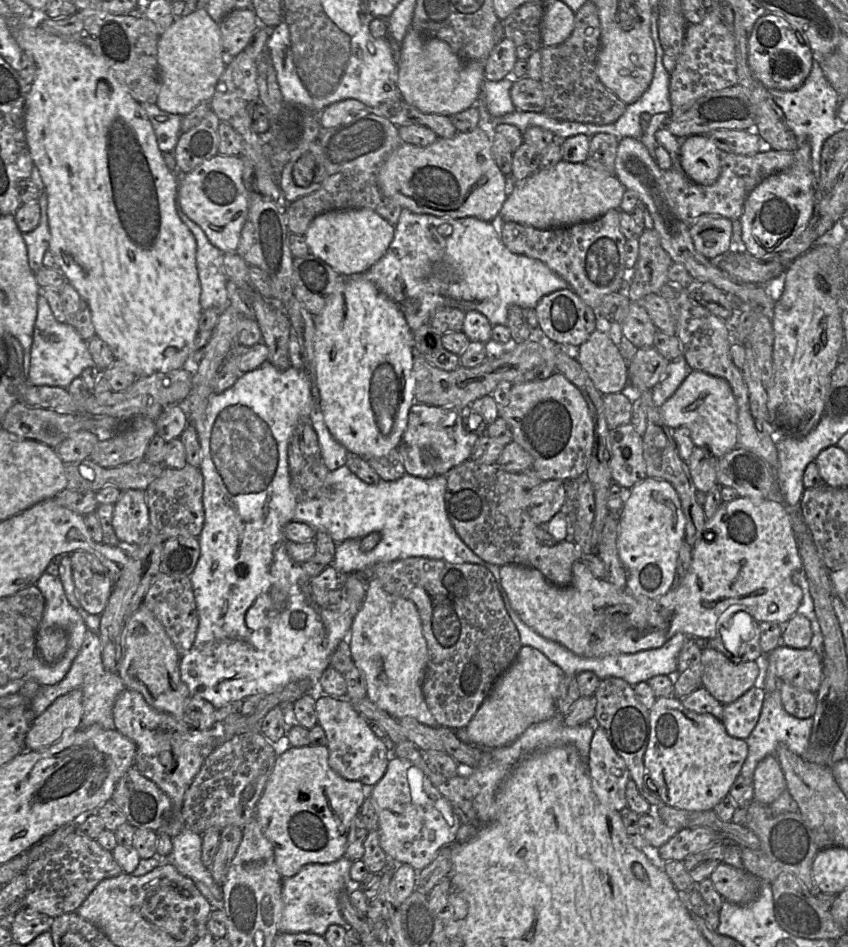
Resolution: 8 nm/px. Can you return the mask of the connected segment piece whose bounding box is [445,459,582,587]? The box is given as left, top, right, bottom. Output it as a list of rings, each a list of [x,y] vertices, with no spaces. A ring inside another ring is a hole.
[[[466,460],[447,473],[445,506],[456,533],[483,560],[498,566],[517,564],[536,568],[551,584],[559,587],[568,586],[572,582],[573,563],[582,557],[578,544],[570,538],[565,538],[554,546],[546,546],[539,542],[535,529],[544,526],[538,526],[532,521],[527,510],[527,490],[519,484],[517,473],[505,471],[496,463],[484,464]]]

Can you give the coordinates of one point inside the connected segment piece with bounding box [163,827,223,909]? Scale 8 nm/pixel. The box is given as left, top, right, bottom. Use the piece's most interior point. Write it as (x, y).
(187, 846)

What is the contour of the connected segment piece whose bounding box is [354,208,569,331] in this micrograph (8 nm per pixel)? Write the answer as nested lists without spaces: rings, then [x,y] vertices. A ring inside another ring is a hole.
[[[403,208],[399,216],[398,222],[395,225],[395,234],[389,248],[385,254],[371,266],[369,270],[354,276],[362,276],[362,278],[372,282],[377,289],[383,293],[388,299],[393,301],[404,315],[411,331],[415,331],[424,324],[428,324],[431,315],[439,308],[452,307],[462,310],[463,312],[478,311],[495,325],[506,325],[508,319],[508,309],[512,305],[517,305],[522,309],[531,308],[535,309],[540,299],[550,293],[558,290],[568,289],[568,283],[554,273],[547,265],[542,261],[534,258],[527,257],[525,255],[515,254],[508,250],[500,238],[499,227],[496,223],[485,222],[476,218],[468,217],[461,219],[441,218],[429,214],[416,214],[412,211]]]

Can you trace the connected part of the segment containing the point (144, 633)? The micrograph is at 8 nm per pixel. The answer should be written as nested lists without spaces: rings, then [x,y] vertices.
[[[143,604],[128,620],[122,640],[122,659],[118,675],[126,688],[141,693],[146,702],[158,711],[185,718],[186,700],[191,693],[180,676],[181,656],[164,626]]]

